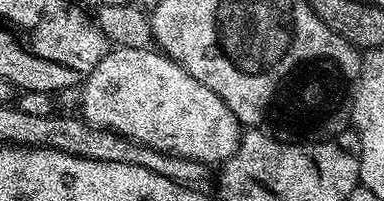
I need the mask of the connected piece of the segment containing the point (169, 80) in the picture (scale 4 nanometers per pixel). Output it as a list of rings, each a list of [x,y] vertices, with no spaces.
[[[111,47],[110,53],[92,71],[85,73],[80,92],[80,116],[90,127],[107,128],[125,139],[152,146],[152,150],[170,152],[183,160],[194,160],[203,166],[218,166],[236,154],[238,144],[242,141],[243,125],[239,124],[236,114],[228,110],[226,103],[215,92],[208,90],[204,82],[196,82],[196,78],[192,78],[192,74],[185,72],[175,60],[169,60],[153,47]]]

